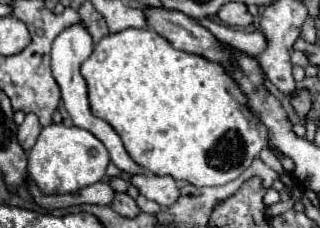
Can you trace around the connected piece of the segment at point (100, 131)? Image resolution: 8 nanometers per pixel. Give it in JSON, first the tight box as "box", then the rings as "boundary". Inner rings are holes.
{"box":[51,21,143,175],"boundary":[[[81,21],[81,23],[75,23],[71,27],[67,27],[55,41],[53,41],[53,49],[51,49],[51,69],[53,69],[53,77],[61,89],[61,99],[63,99],[63,105],[67,109],[67,113],[71,115],[73,123],[81,129],[87,129],[91,131],[97,139],[103,141],[103,145],[107,147],[109,155],[111,155],[111,161],[121,169],[121,171],[127,171],[129,175],[133,173],[143,173],[143,167],[139,167],[125,151],[119,135],[115,133],[115,129],[103,121],[103,119],[97,119],[91,111],[89,111],[89,101],[87,101],[87,87],[85,87],[85,79],[81,77],[79,73],[79,67],[81,63],[91,55],[93,51],[93,39],[91,39],[91,33],[87,31],[87,25]]]}

